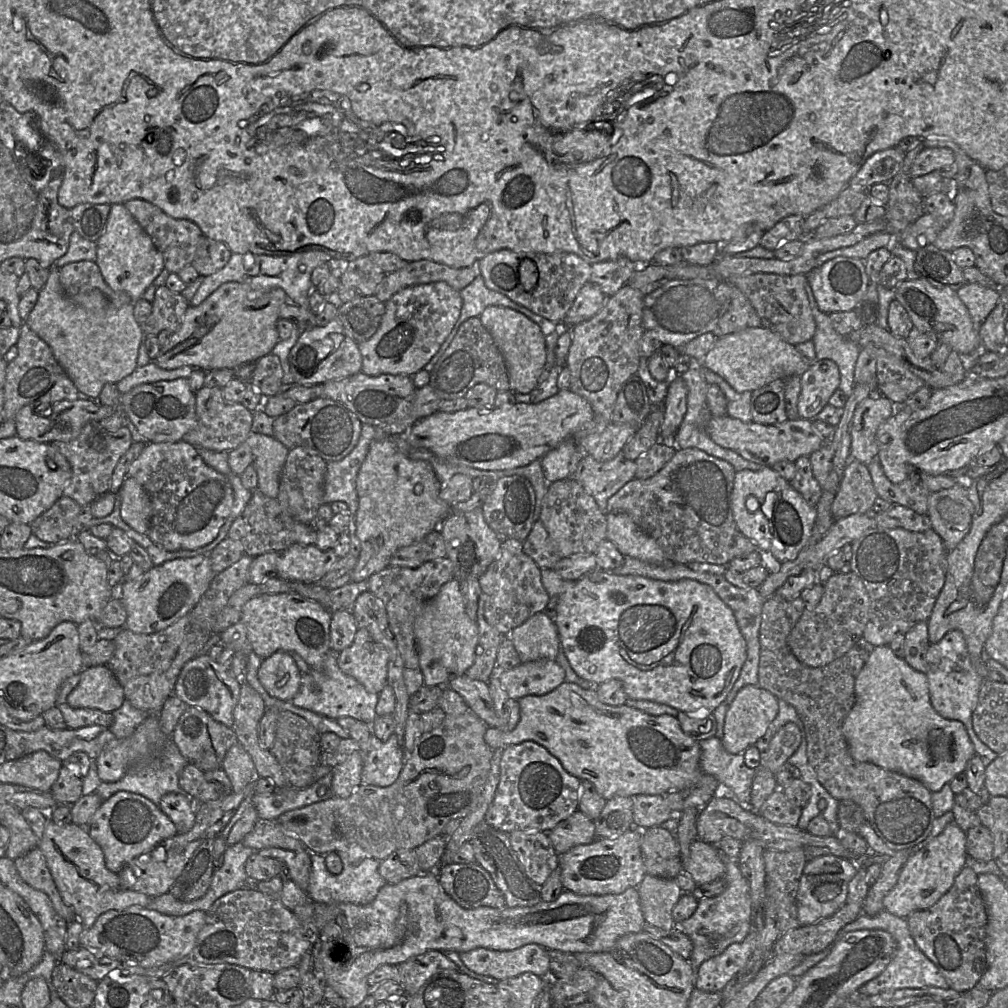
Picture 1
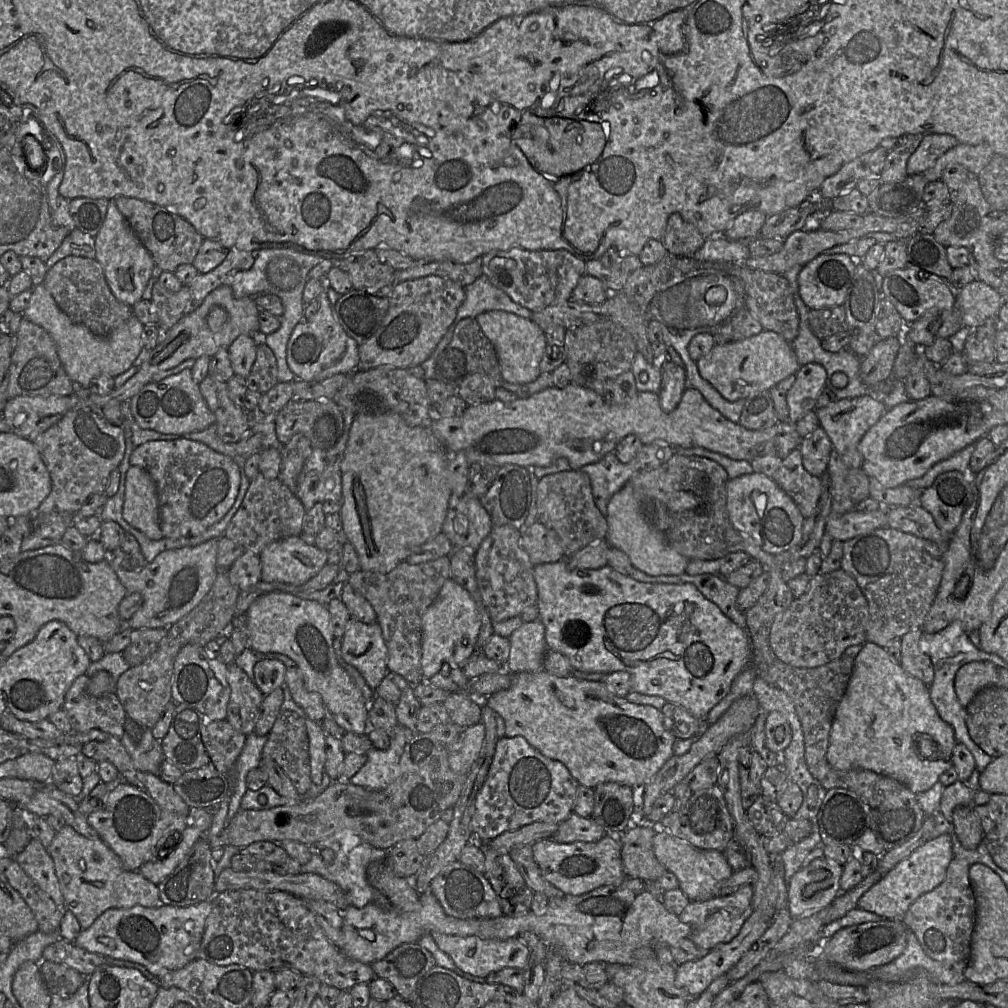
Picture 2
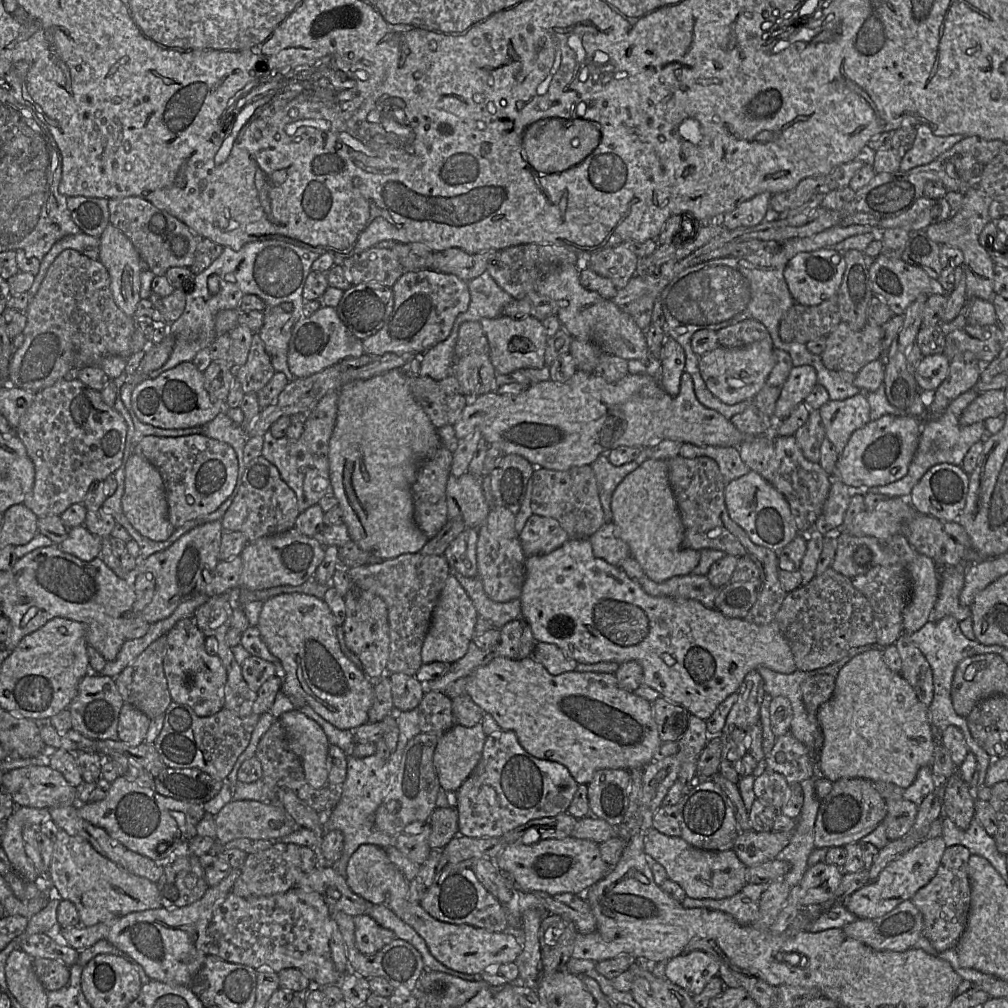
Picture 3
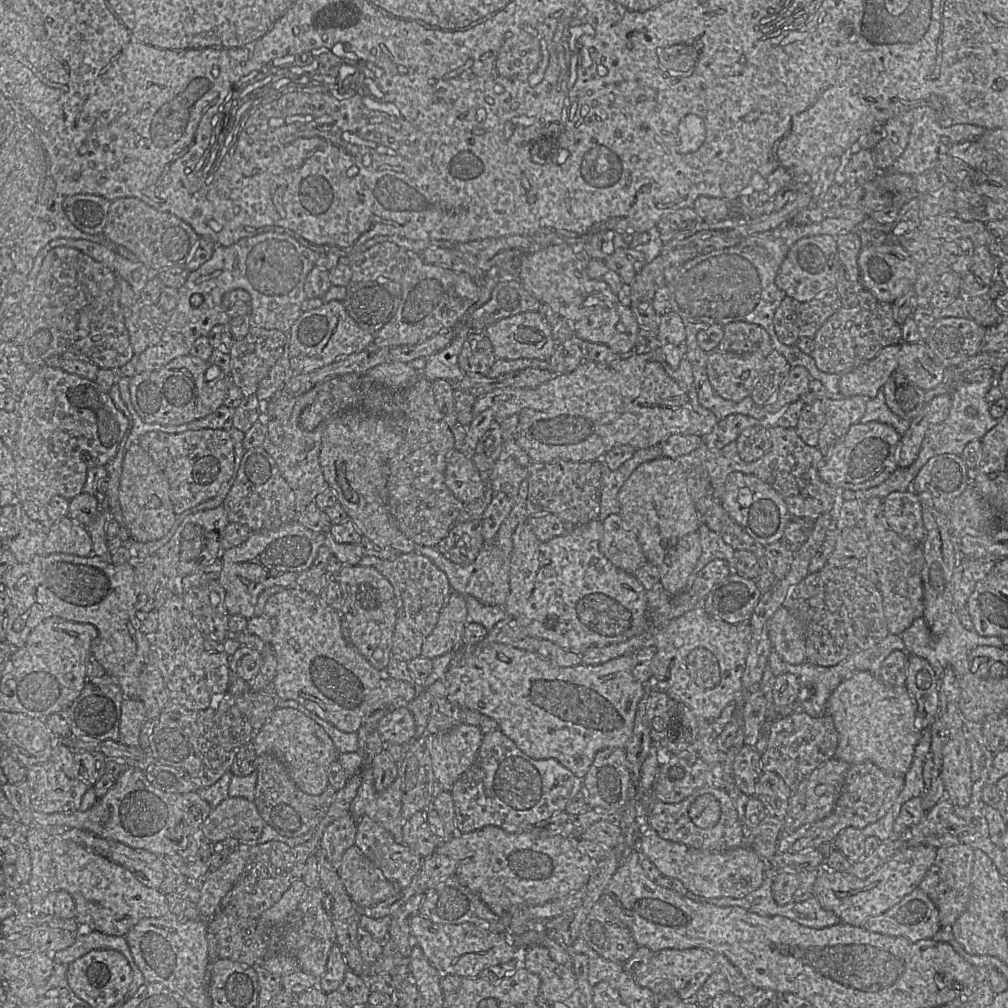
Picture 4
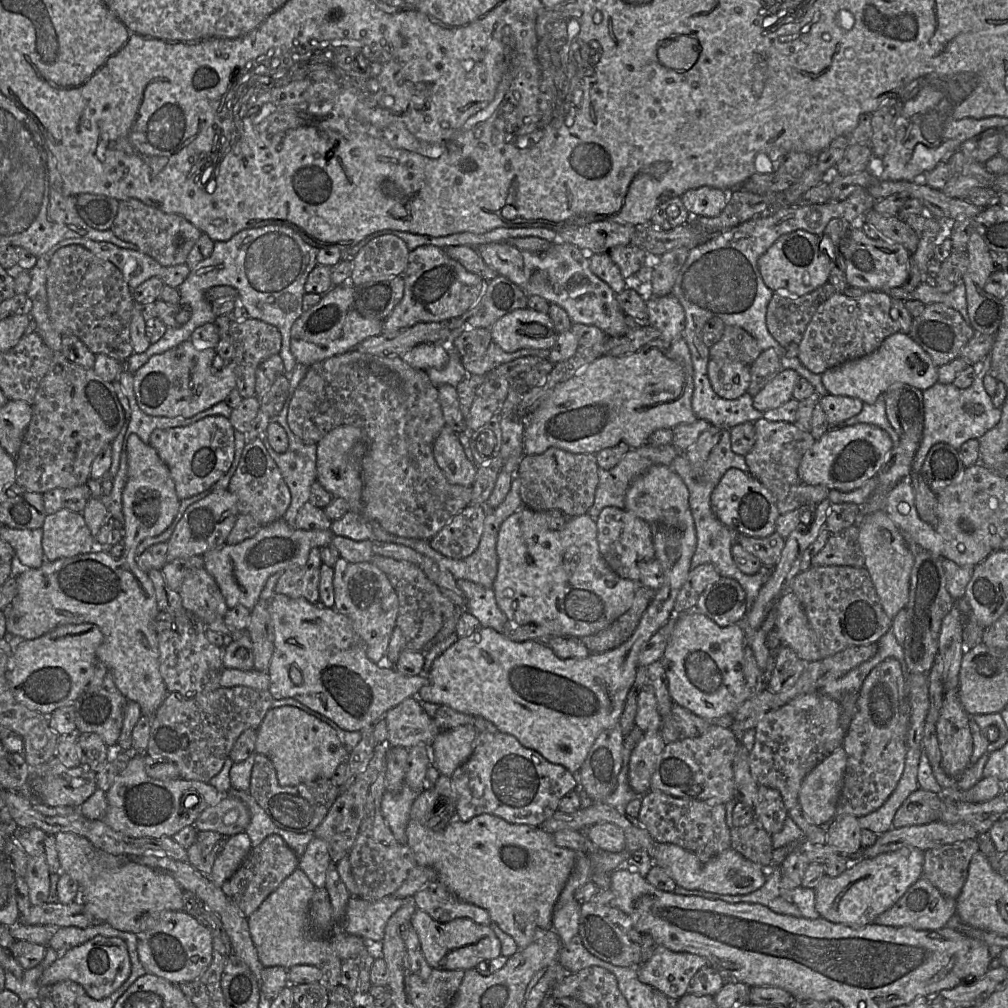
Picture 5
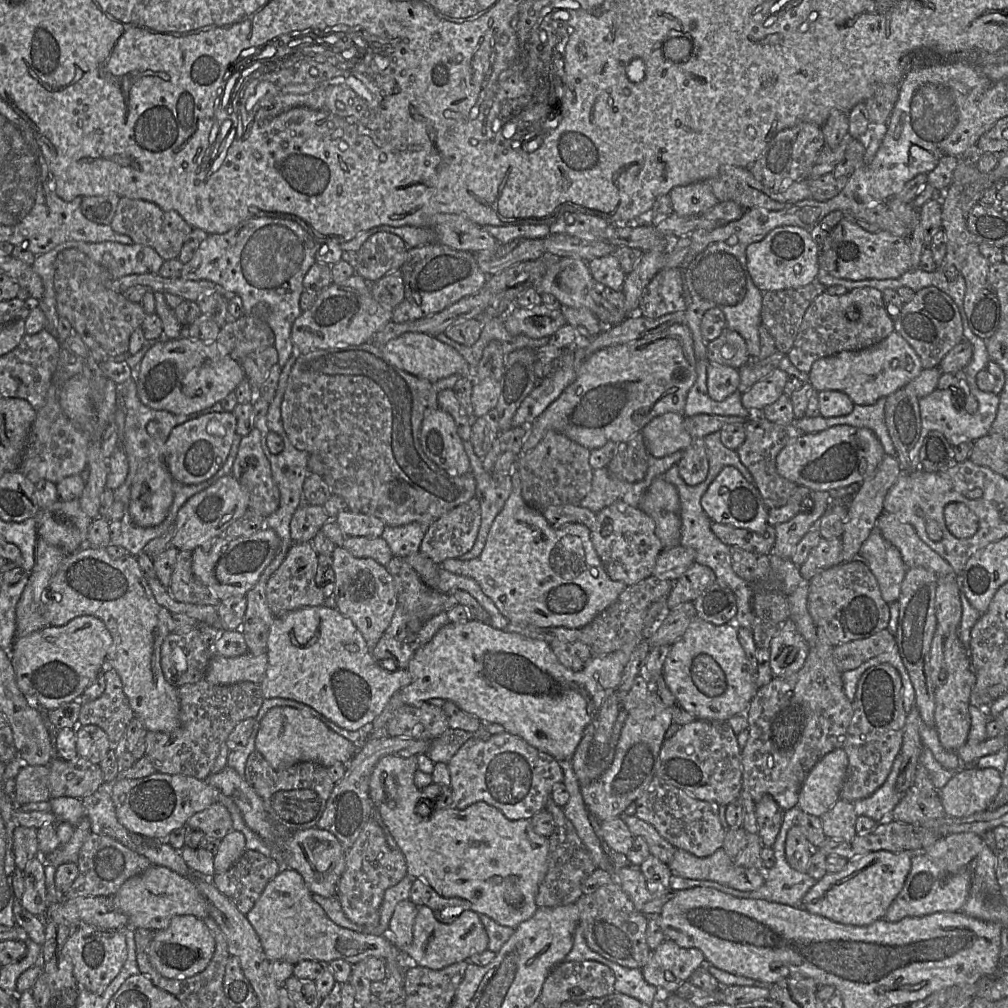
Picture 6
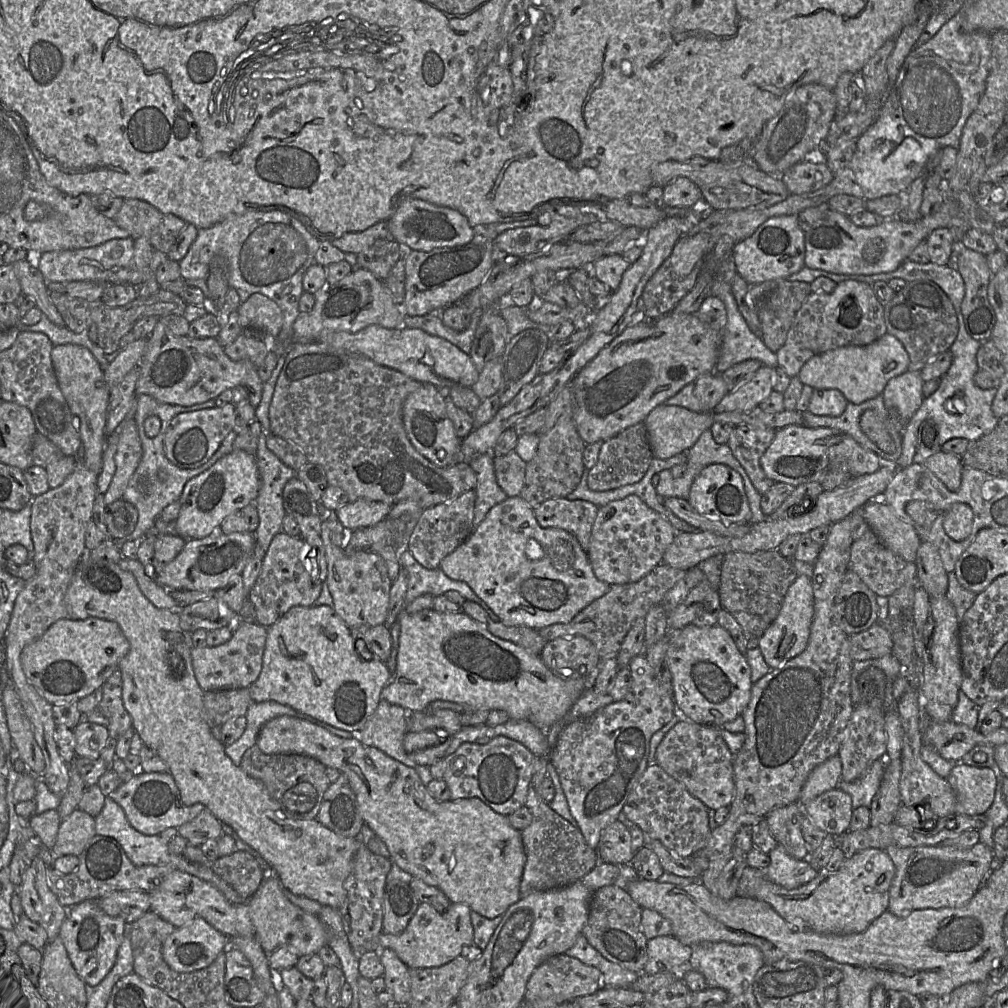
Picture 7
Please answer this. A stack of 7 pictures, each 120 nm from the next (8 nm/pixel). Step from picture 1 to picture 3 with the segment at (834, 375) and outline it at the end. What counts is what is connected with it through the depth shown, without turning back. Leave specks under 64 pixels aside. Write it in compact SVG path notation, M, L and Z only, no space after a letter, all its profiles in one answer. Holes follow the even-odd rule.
M812 366L793 367L776 402L774 420L787 418L798 404L804 402L816 384L817 374Z

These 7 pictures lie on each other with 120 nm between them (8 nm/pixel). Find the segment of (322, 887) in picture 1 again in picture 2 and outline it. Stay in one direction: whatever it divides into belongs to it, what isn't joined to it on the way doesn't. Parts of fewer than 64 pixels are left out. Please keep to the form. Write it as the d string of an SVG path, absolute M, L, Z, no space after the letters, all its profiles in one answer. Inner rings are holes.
M344 829L322 839L312 845L307 845L312 851L310 860L301 866L301 873L315 873L338 885L346 894L349 906L358 909L373 903L382 909L391 909L392 906L386 896L372 887L367 880L367 867L372 862L384 861L388 851L378 849L363 841L354 831ZM331 849L335 854L334 862L325 863L318 850Z

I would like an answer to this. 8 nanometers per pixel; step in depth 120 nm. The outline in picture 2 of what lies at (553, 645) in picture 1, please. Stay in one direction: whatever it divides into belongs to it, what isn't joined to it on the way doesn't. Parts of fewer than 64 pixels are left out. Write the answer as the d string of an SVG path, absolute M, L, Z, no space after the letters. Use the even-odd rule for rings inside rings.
M536 619L523 622L509 637L510 651L505 670L509 673L544 670L543 660L548 646L545 627Z

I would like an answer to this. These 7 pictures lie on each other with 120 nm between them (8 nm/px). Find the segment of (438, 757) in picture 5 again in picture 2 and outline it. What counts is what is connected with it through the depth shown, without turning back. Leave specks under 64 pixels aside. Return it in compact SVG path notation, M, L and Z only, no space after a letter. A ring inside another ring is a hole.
M479 722L462 729L448 756L449 766L456 774L467 776L479 757L485 738L485 727Z

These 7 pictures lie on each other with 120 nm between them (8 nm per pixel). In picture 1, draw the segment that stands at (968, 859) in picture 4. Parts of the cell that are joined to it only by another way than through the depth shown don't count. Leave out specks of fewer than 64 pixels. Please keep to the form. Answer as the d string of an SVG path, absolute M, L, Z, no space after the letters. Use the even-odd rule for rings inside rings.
M969 866L963 867L951 888L933 906L916 911L906 918L910 935L917 947L938 968L949 988L959 993L975 987L987 966L987 912L977 877Z

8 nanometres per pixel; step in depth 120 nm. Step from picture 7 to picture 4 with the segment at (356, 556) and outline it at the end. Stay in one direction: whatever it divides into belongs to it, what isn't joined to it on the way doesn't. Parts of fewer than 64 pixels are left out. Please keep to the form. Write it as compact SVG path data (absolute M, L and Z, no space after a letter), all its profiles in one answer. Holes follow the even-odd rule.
M343 565L337 575L342 592L341 619L345 620L350 643L378 671L385 671L393 647L396 598L390 582L375 568Z

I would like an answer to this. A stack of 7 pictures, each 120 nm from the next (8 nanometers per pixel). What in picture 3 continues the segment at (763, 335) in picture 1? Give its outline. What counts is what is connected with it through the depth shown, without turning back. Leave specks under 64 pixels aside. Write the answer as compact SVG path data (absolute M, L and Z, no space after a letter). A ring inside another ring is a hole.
M754 342L740 348L718 346L700 356L698 367L710 392L725 404L752 400L764 386L775 365L774 348L768 342Z

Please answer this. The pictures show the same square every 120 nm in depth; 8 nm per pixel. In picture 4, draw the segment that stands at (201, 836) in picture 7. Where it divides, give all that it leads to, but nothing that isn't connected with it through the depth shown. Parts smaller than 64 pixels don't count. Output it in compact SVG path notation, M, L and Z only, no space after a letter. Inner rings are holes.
M228 797L212 809L201 832L210 842L235 838L250 843L260 837L265 824L253 801L242 797Z

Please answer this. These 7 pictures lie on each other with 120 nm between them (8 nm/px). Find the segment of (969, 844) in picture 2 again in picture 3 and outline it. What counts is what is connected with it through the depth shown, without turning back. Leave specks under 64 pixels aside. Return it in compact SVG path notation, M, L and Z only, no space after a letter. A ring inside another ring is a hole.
M959 768L945 782L943 817L948 817L961 830L969 828L975 815L975 801Z

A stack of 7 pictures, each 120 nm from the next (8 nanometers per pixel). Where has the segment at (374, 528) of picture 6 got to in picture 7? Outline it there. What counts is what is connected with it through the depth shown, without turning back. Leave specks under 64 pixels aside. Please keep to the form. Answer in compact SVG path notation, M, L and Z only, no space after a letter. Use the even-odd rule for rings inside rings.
M359 499L340 507L336 514L341 524L353 531L376 525L388 517L391 508L392 505L384 502Z

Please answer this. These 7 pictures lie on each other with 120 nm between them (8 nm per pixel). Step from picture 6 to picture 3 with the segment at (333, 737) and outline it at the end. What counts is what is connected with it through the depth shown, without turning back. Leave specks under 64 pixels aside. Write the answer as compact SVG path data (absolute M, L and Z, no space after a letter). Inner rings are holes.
M298 710L285 712L278 719L285 728L290 750L302 762L307 783L314 789L326 786L330 744L321 726Z

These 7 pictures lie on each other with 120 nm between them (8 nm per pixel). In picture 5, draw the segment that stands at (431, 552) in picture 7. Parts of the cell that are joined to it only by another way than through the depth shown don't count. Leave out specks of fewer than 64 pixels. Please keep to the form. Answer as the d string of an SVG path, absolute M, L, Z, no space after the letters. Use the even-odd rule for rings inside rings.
M468 505L454 516L432 539L430 546L452 559L464 559L478 548L484 529L482 506Z

